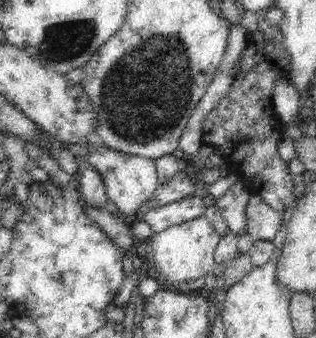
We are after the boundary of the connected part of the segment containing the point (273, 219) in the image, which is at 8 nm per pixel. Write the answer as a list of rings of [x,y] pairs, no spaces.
[[[253,195],[246,205],[247,233],[253,240],[273,241],[284,218],[262,196]]]

